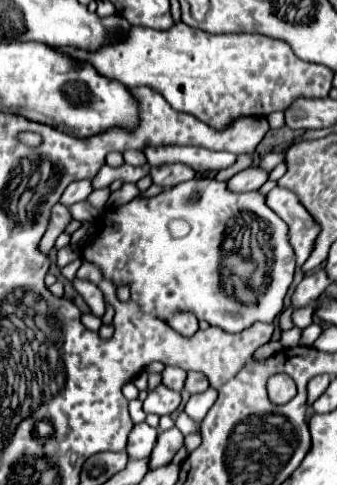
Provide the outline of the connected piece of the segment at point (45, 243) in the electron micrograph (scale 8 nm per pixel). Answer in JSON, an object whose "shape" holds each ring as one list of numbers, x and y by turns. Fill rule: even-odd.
{"shape":[[58,204,56,208,52,208,48,228,46,228,46,232,44,232,44,236,42,236,40,244,38,244,40,252,48,254,48,252,54,248,56,238,58,238,58,236,64,232,64,228,68,226,68,222,70,222,70,220,72,220,72,218,70,218,70,212,68,212,68,208,66,208,66,206]]}

